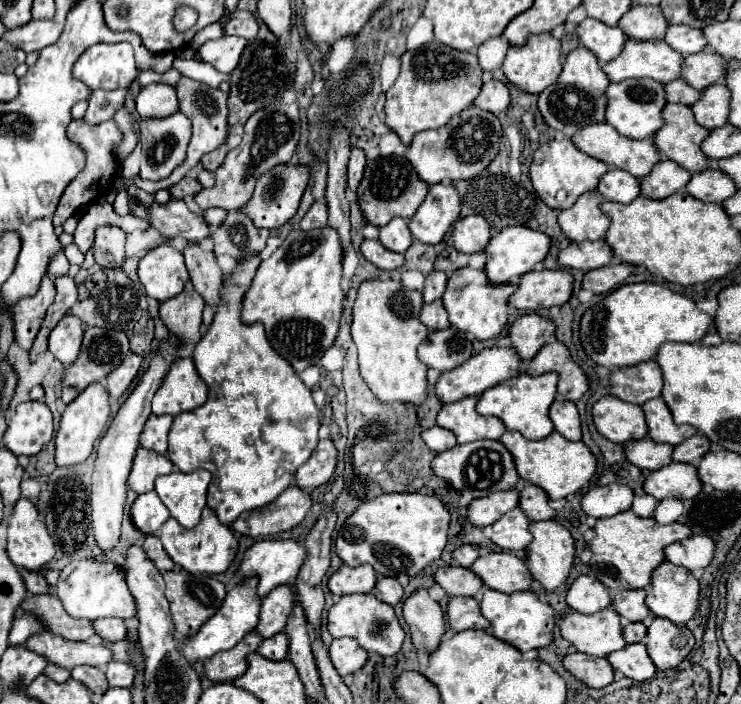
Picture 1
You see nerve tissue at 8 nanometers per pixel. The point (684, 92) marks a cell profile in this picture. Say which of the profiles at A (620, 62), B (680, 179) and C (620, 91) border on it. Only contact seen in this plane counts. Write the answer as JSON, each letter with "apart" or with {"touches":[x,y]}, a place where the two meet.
{"A":{"touches":[672,80]},"B":"apart","C":{"touches":[664,93]}}

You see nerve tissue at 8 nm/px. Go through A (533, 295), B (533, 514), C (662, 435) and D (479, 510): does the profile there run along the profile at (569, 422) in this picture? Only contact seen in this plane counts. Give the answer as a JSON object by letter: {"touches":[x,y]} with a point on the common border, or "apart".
{"A":"apart","B":"apart","C":"apart","D":"apart"}

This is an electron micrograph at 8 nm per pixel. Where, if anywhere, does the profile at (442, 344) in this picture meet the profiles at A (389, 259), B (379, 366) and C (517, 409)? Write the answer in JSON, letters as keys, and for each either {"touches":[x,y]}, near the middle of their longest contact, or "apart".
{"A":"apart","B":{"touches":[417,351]},"C":"apart"}

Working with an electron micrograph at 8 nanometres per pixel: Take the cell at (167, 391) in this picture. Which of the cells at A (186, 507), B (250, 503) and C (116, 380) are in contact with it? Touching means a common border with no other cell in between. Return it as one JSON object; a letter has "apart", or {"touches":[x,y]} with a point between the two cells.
{"A":"apart","B":{"touches":[205,384]},"C":"apart"}

